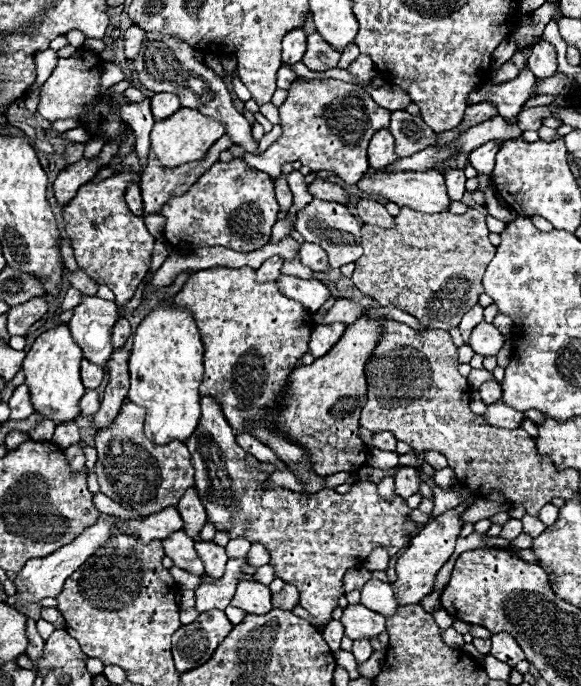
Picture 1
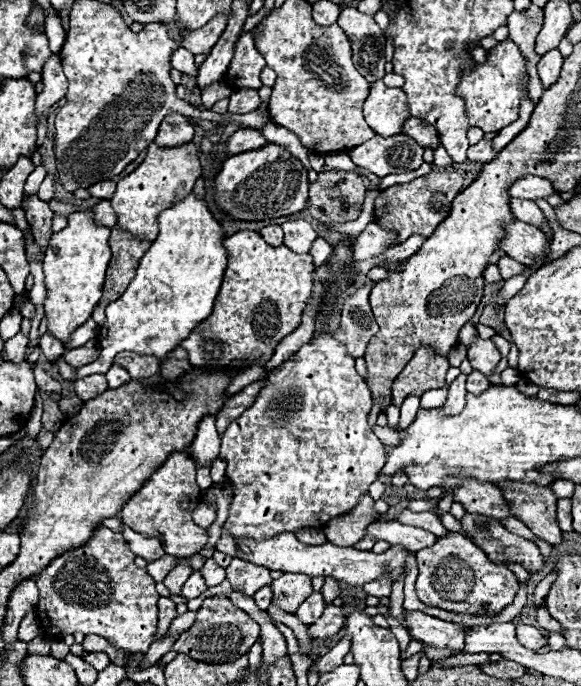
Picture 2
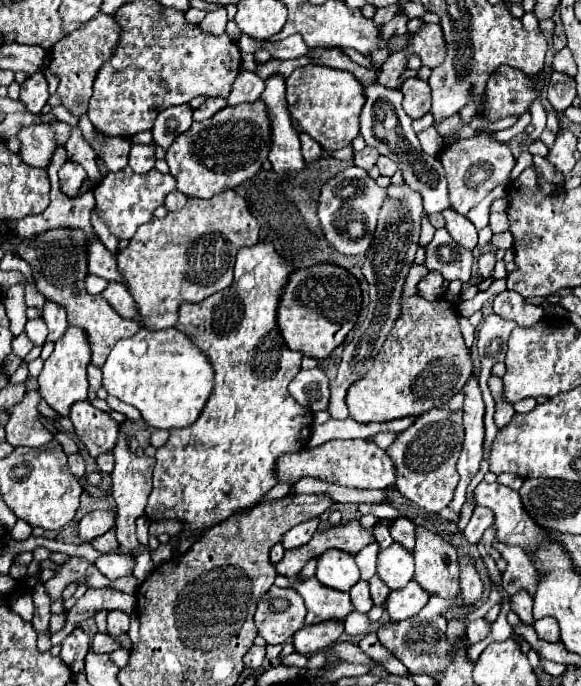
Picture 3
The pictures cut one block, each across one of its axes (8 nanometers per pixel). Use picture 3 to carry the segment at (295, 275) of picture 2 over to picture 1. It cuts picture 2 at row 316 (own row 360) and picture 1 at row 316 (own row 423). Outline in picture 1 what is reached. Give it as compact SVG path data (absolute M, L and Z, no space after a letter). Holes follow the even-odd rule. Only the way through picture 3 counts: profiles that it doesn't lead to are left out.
M216 266L200 270L190 276L184 288L172 300L176 306L186 306L198 324L202 342L204 342L204 378L200 384L202 396L214 396L222 406L226 420L234 426L236 434L246 432L244 426L248 420L260 416L272 402L274 394L292 372L296 362L308 352L310 330L314 328L312 312L308 312L300 302L286 298L276 282L256 282L256 270L250 266L226 268Z

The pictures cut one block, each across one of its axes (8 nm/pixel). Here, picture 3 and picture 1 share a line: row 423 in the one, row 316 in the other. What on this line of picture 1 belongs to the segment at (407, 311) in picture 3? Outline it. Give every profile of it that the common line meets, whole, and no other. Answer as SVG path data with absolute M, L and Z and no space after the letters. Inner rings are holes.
M360 316L354 324L346 326L342 338L332 346L332 350L326 356L314 360L314 364L310 366L298 366L290 374L290 384L292 384L290 394L282 402L282 416L278 418L276 426L286 436L290 436L290 440L294 440L296 444L308 450L308 456L314 464L314 472L318 476L330 476L336 472L358 472L368 460L368 454L370 454L368 446L358 438L360 412L362 412L362 406L366 404L364 366L380 342L382 322L384 318Z

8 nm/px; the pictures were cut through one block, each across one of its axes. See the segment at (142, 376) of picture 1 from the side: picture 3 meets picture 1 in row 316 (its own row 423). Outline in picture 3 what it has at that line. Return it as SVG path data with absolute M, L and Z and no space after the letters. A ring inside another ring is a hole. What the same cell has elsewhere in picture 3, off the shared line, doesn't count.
M176 328L146 330L120 340L102 366L102 386L108 394L134 406L142 420L158 430L194 424L212 392L214 370L206 356Z

